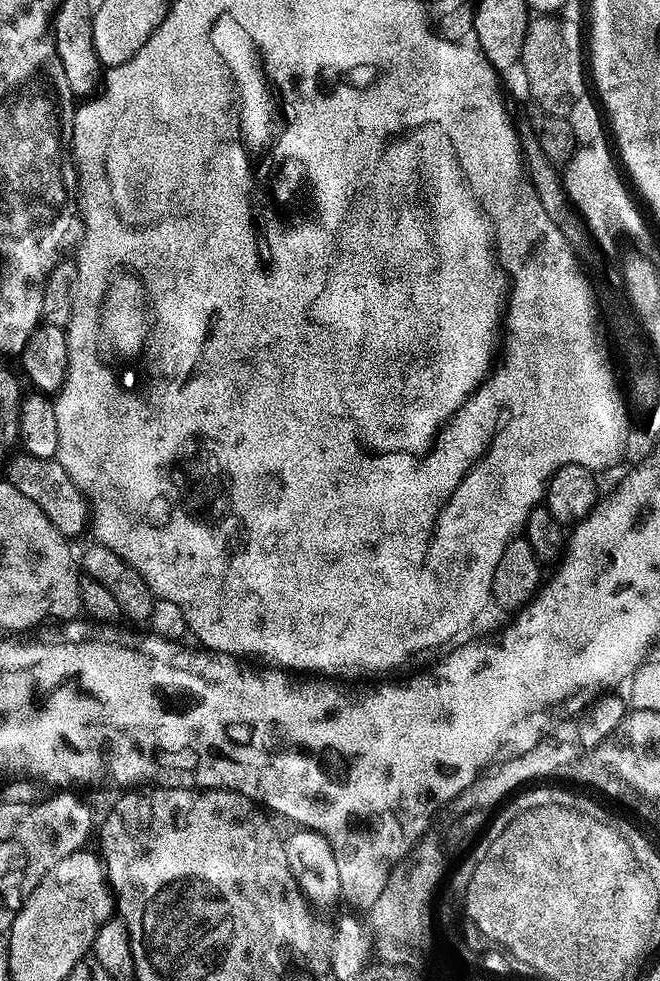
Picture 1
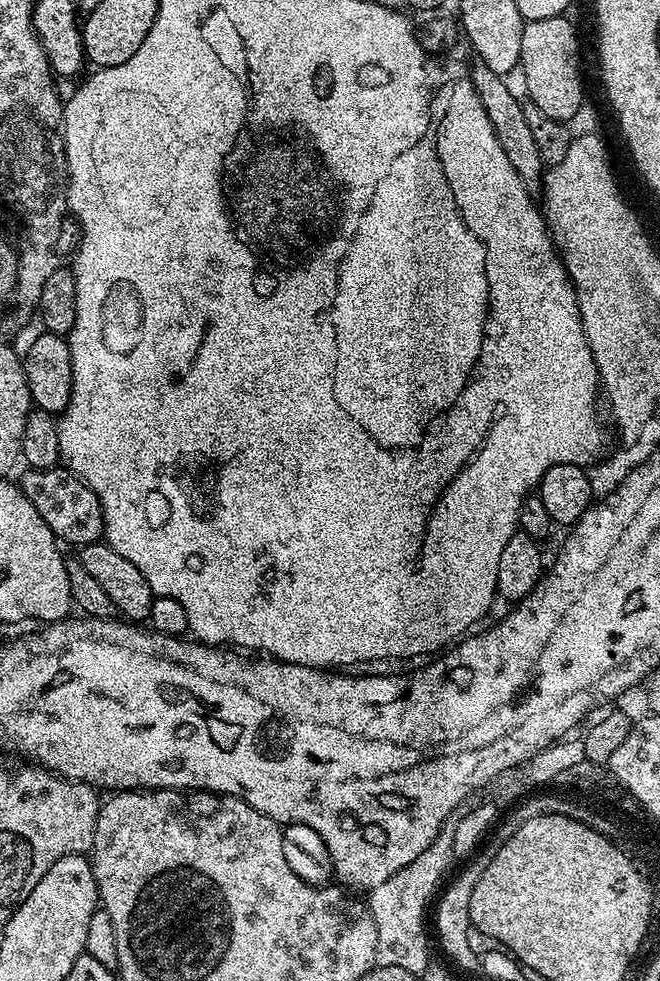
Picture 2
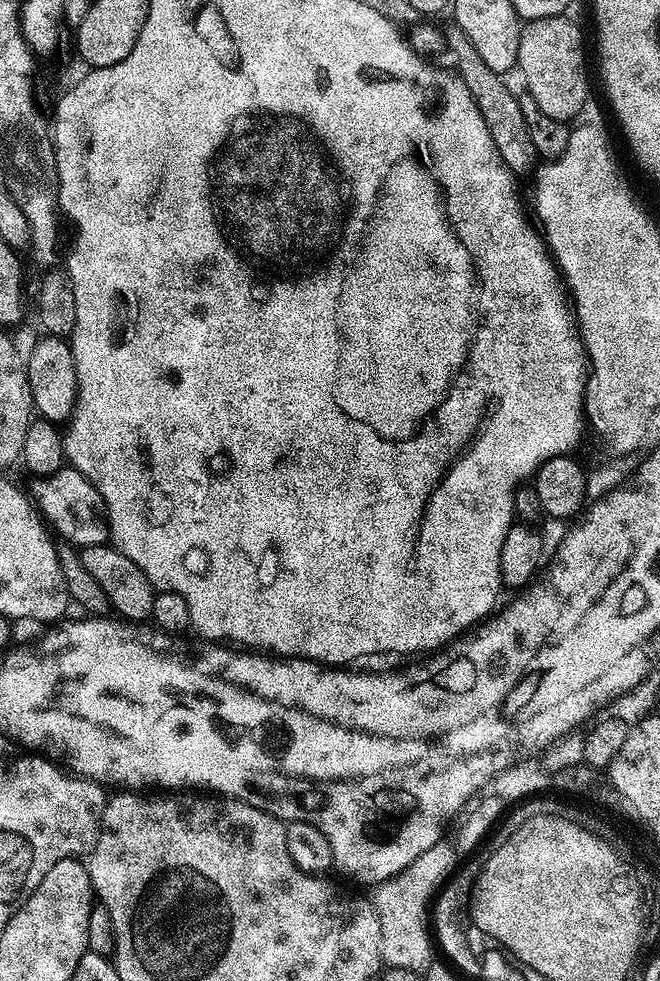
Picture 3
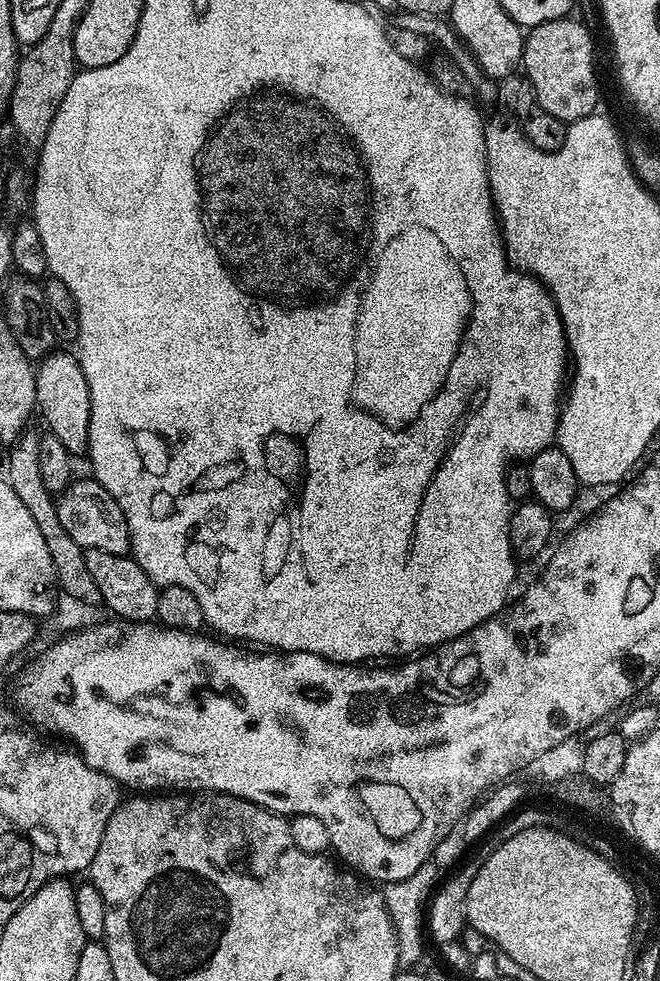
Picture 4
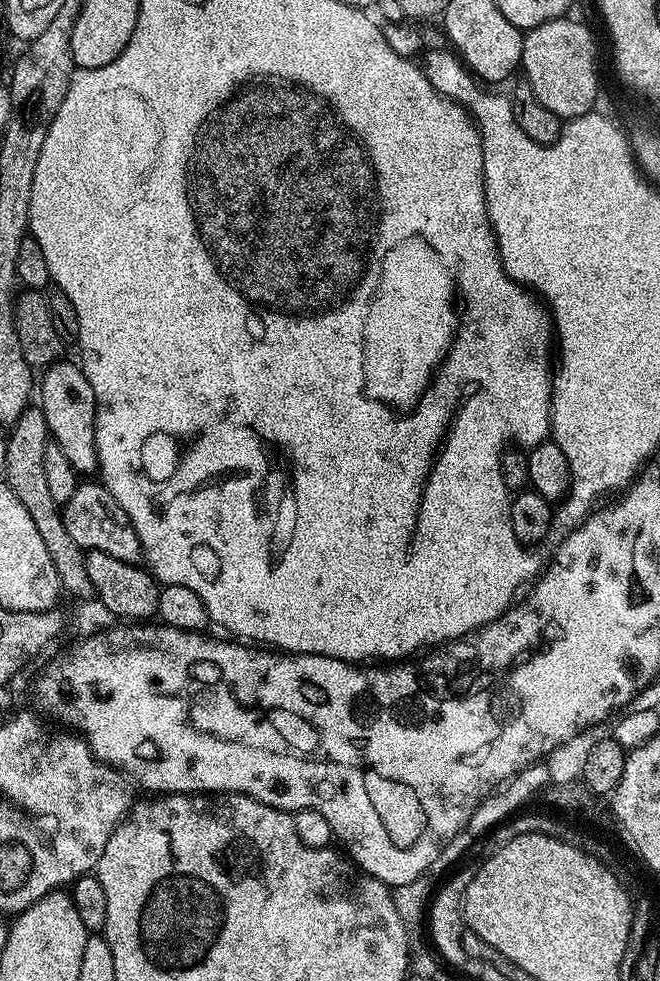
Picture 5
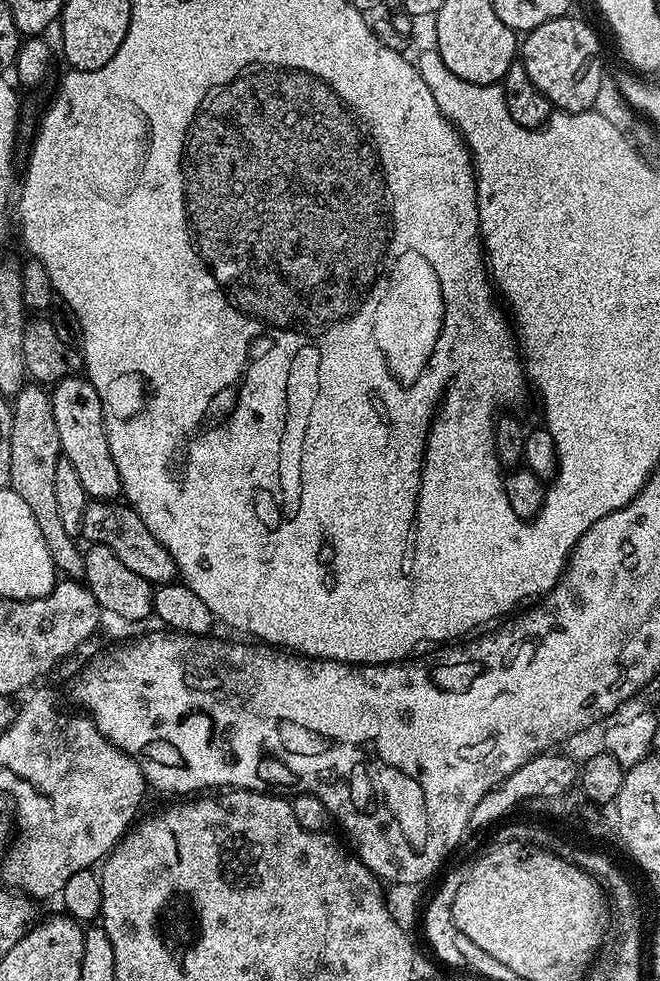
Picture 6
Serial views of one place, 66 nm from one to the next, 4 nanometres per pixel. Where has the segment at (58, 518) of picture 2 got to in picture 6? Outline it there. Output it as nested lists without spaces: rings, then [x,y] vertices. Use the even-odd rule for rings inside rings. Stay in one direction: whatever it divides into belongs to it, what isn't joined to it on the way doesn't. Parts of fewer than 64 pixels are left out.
[[[92,500],[84,510],[84,517],[80,523],[83,539],[88,544],[110,546],[114,554],[134,574],[149,580],[153,586],[173,583],[177,579],[178,569],[174,558],[162,546],[154,534],[150,534],[150,526],[142,522],[142,518],[124,502],[109,502],[106,500]]]

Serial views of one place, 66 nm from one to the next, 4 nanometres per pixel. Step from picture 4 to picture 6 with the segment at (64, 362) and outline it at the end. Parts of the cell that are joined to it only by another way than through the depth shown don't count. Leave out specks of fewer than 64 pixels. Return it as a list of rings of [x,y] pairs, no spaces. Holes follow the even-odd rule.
[[[83,375],[67,376],[54,385],[50,392],[54,410],[54,426],[58,426],[58,442],[63,459],[69,460],[82,481],[82,490],[92,500],[115,501],[122,489],[118,478],[118,466],[110,454],[110,442],[106,438],[104,411],[98,398],[98,390]]]

